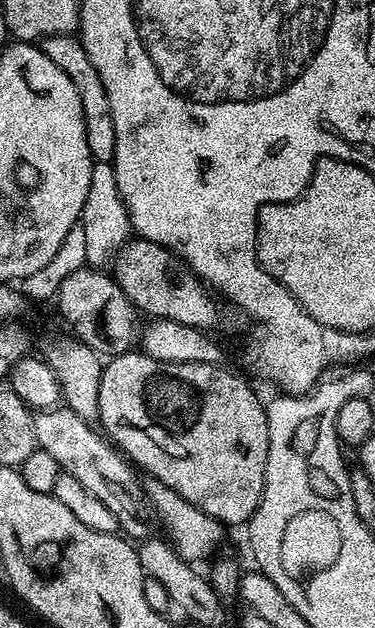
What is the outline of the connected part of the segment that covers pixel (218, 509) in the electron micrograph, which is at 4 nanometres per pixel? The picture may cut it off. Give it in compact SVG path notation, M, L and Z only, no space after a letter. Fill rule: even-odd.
M129 351L118 356L111 356L102 367L97 422L104 430L105 436L109 438L142 473L143 471L146 472L143 474L159 480L160 483L166 484L172 491L176 491L176 495L188 499L188 503L192 503L196 508L200 511L204 511L210 517L215 517L217 521L222 522L223 526L245 526L247 522L249 522L251 515L256 511L256 507L260 503L262 492L266 486L266 464L268 463L268 423L266 422L266 407L263 398L258 398L257 395L250 390L249 383L241 381L236 374L230 373L229 368L223 367L219 373L214 373L214 365L209 365L207 369L198 369L198 363L157 361L156 359L152 359L144 351Z

